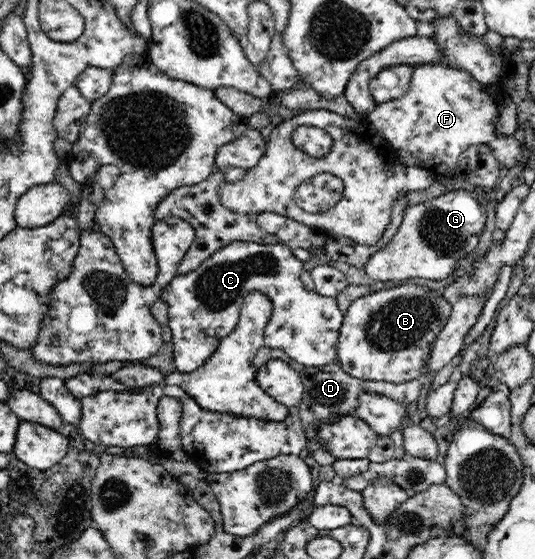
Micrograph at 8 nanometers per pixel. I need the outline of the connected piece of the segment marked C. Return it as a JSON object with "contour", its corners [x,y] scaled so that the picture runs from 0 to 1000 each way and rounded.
{"contour":[[[434,433],[409,444],[366,483],[327,492],[305,515],[297,537],[314,549],[312,581],[321,592],[325,651],[333,665],[370,662],[400,633],[411,608],[441,587],[456,533],[479,522],[490,522],[510,544],[495,589],[501,623],[520,623],[568,655],[628,648],[634,587],[645,562],[632,553],[628,533],[600,530],[568,513],[564,467],[550,460],[548,445],[527,433]]]}

